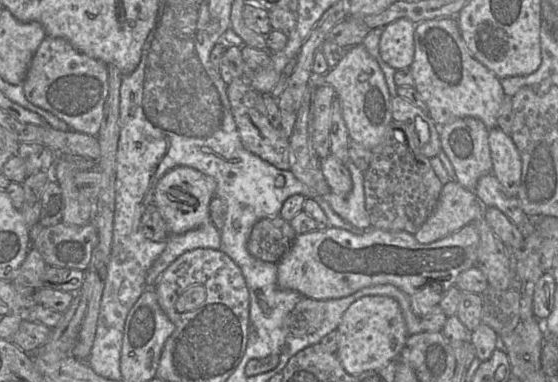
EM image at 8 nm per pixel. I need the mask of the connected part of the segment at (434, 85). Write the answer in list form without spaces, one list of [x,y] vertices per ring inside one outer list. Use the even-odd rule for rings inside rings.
[[[438,18],[416,25],[414,58],[408,69],[414,80],[413,87],[428,106],[429,116],[437,125],[473,117],[489,129],[496,127],[499,110],[507,98],[501,79],[471,54],[455,18]]]

